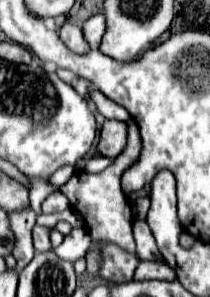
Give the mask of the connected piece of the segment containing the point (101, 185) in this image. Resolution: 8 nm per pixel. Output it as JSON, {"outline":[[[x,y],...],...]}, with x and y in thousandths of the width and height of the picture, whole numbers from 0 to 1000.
{"outline":[[[633,401],[605,407],[610,471],[595,502],[538,535],[538,549],[481,576],[481,582],[357,582],[319,623],[290,630],[290,650],[329,670],[338,697],[376,710],[405,731],[405,771],[424,778],[443,818],[462,811],[529,811],[567,832],[586,832],[614,852],[643,852],[643,808],[624,778],[624,690],[595,650],[576,643],[576,589],[586,576],[652,542],[652,522],[671,508],[671,468],[662,468],[662,428]]]}

